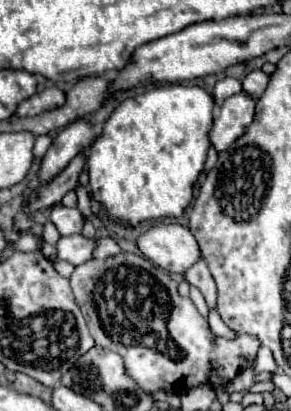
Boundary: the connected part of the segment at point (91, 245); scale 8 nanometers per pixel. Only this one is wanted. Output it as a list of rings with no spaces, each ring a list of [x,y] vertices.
[[[74,234],[74,236],[62,236],[60,242],[56,244],[58,248],[58,258],[66,260],[74,266],[88,262],[92,258],[92,252],[98,246],[98,236],[82,236],[82,234]]]

